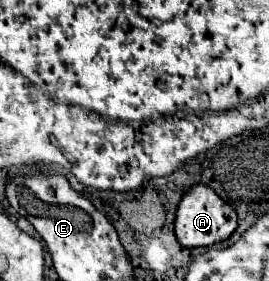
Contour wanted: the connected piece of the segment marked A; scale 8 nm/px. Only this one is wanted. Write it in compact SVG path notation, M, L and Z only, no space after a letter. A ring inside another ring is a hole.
M195 186L185 194L185 198L179 202L177 218L175 218L175 234L183 248L199 248L199 246L213 246L223 240L227 240L237 228L237 214L231 210L229 204L221 202L213 190L207 190L207 186Z

